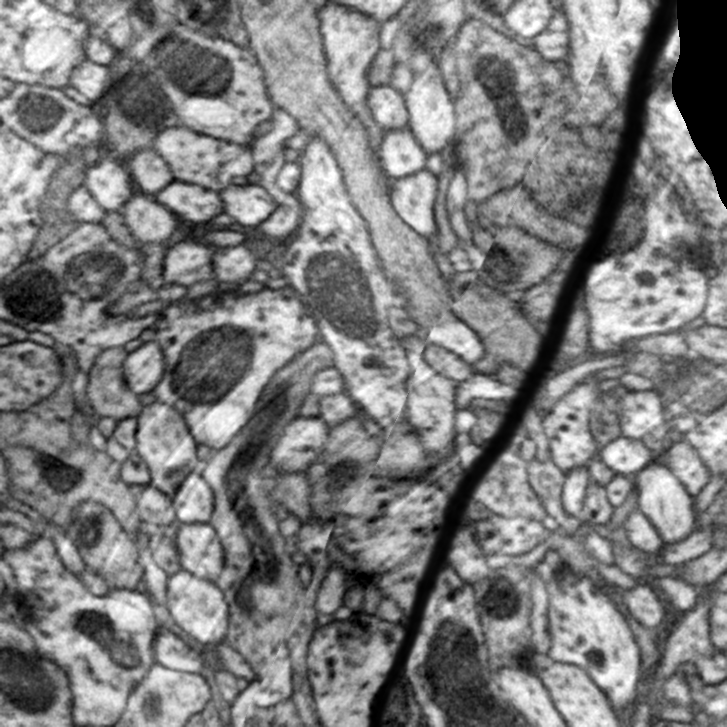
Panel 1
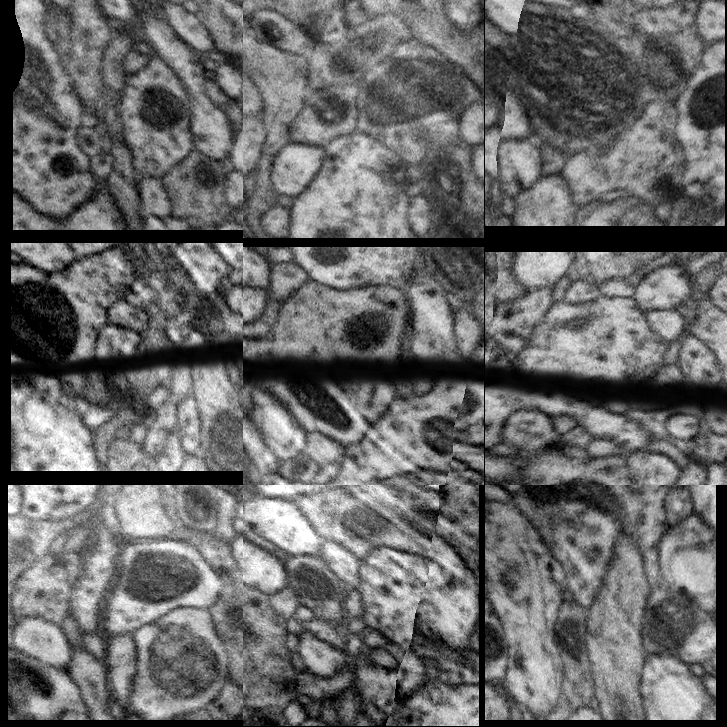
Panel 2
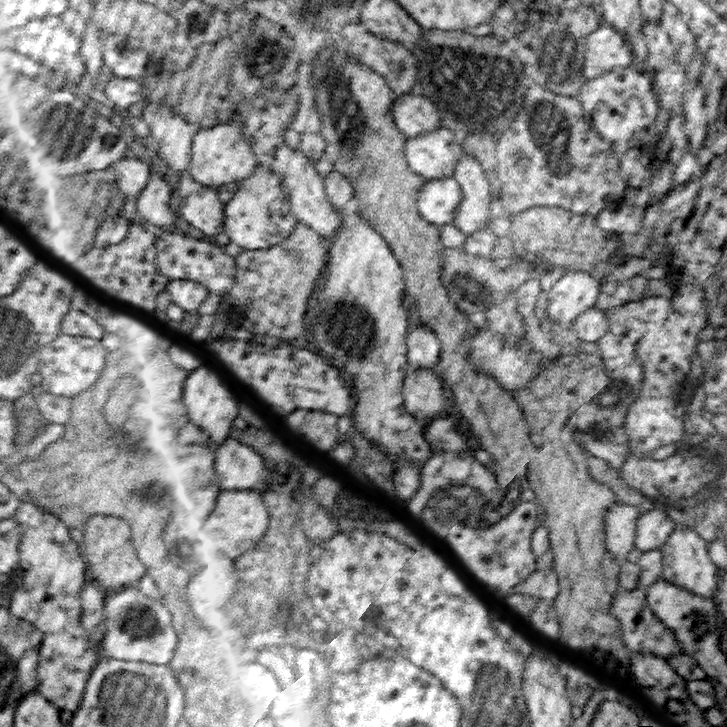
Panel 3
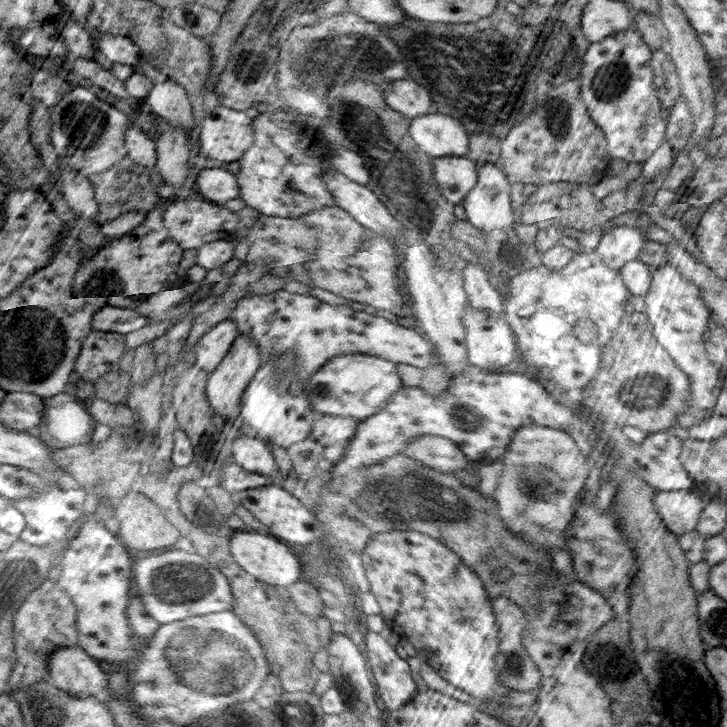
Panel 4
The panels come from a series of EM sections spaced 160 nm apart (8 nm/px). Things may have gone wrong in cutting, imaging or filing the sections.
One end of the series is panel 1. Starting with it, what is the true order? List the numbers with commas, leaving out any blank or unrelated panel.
1, 3, 4, 2

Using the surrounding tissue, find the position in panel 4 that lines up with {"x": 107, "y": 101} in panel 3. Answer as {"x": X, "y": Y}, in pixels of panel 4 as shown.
{"x": 123, "y": 96}

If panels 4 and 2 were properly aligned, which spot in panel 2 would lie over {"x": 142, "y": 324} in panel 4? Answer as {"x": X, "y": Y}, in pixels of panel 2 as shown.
{"x": 158, "y": 338}

